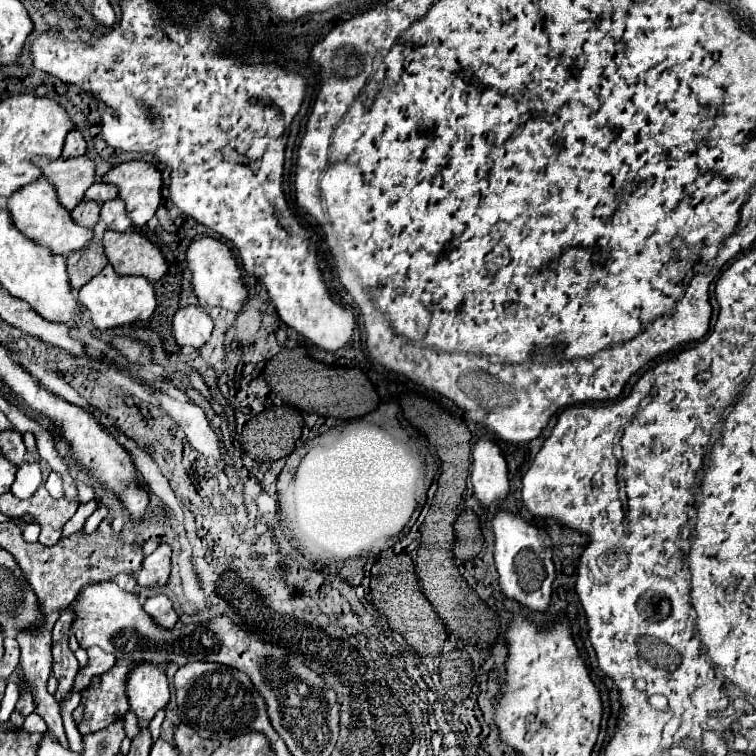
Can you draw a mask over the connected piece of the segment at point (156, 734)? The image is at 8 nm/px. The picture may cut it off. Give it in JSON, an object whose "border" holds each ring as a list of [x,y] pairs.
{"border":[[[165,708],[158,711],[155,717],[149,723],[148,729],[151,733],[152,739],[155,742],[160,738],[161,725],[165,718]]]}

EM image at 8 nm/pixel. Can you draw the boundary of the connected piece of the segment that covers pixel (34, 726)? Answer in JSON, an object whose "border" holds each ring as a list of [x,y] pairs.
{"border":[[[31,713],[29,717],[25,718],[23,729],[27,729],[27,731],[37,731],[37,733],[43,733],[43,731],[47,729],[47,725],[45,725],[45,721],[43,721],[43,719],[41,719],[37,713]]]}

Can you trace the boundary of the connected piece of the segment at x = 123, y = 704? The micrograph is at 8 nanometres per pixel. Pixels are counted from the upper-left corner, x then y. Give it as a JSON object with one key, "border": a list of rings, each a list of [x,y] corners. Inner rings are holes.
{"border":[[[115,665],[111,671],[101,675],[99,687],[93,685],[81,693],[81,702],[85,705],[83,719],[77,725],[81,735],[101,731],[125,715],[129,709],[125,691],[127,671],[131,671],[131,667]]]}

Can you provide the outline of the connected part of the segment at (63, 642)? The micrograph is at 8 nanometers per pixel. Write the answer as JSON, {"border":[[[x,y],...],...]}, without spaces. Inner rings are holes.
{"border":[[[65,607],[59,611],[59,619],[53,627],[53,675],[59,679],[59,689],[55,693],[55,699],[61,701],[65,695],[69,695],[69,687],[73,685],[73,679],[79,671],[79,663],[69,649],[67,633],[73,623],[73,609]]]}

